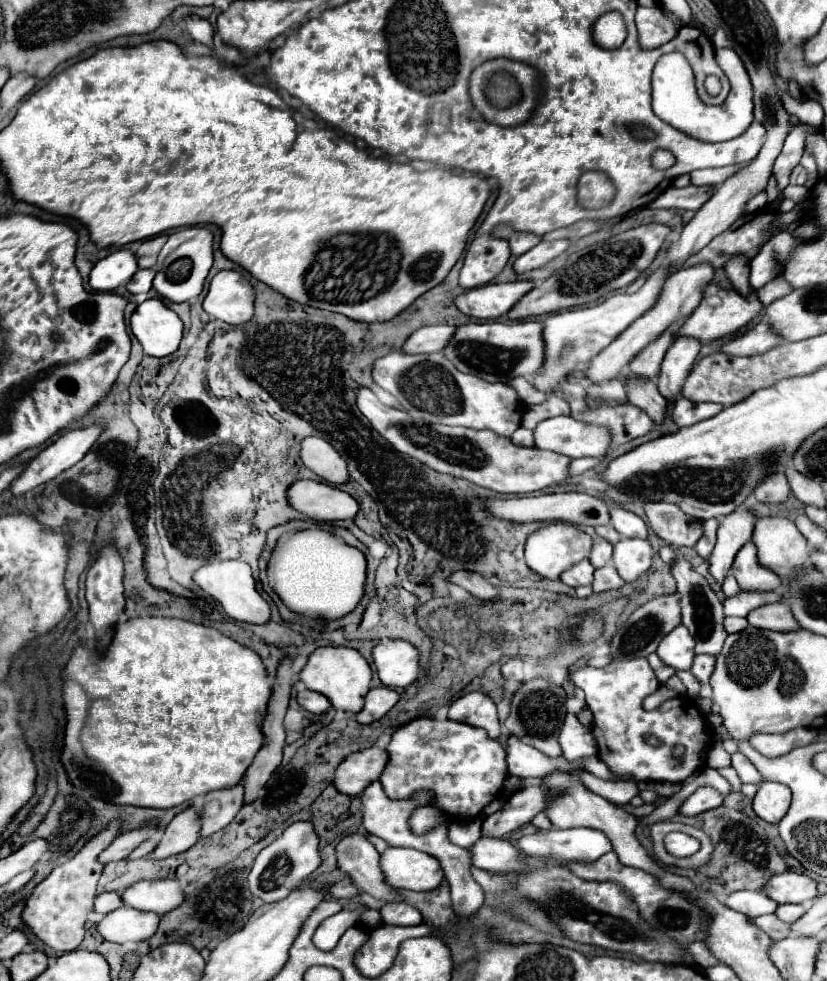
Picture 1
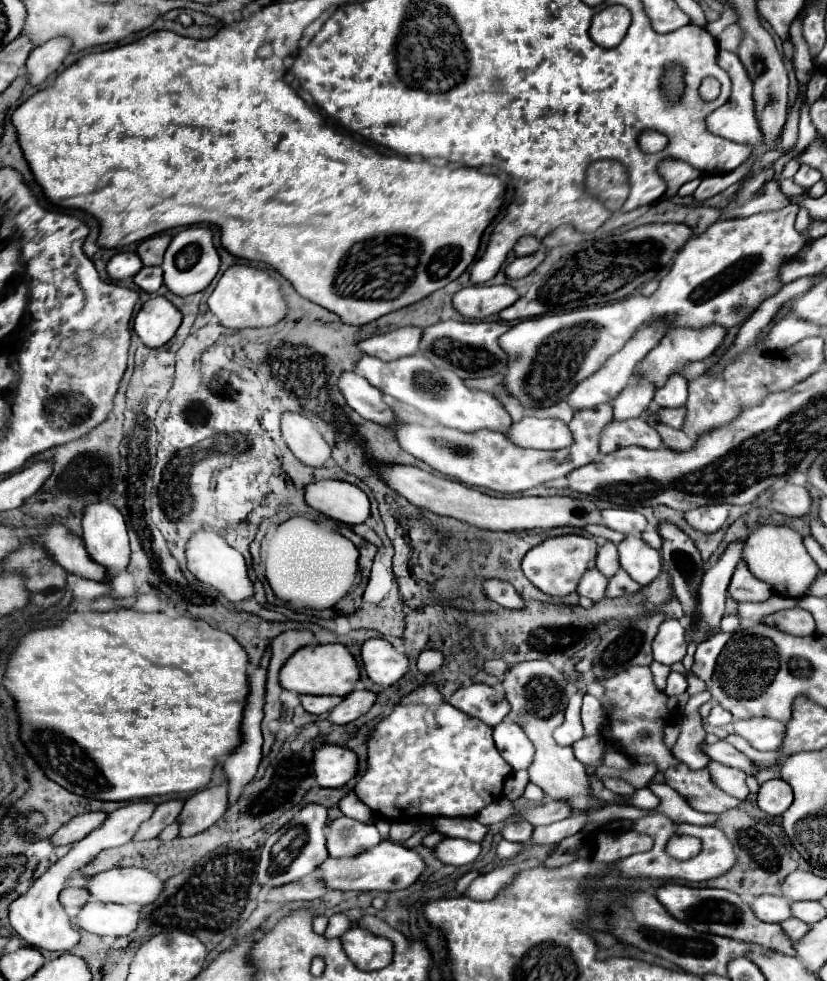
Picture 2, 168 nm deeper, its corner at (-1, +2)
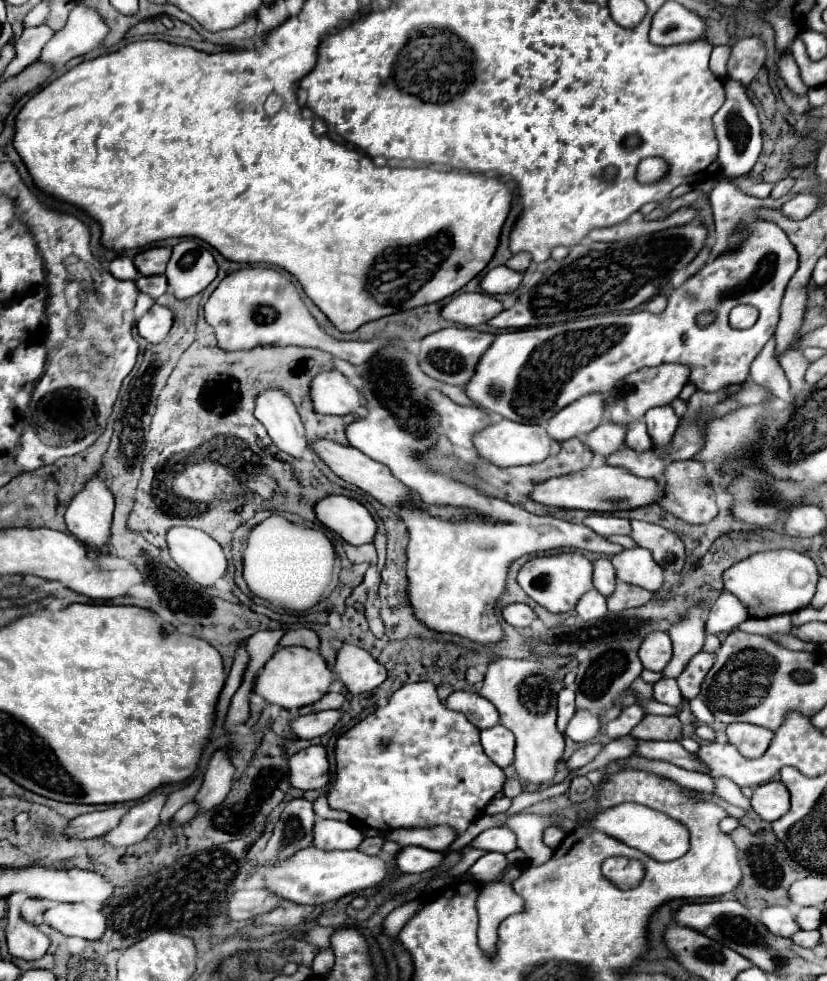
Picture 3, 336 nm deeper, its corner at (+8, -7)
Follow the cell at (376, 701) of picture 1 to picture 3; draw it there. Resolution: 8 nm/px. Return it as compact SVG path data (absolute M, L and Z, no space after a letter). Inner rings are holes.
M325 710L325 712L307 714L307 716L295 716L289 726L297 738L311 740L311 738L317 738L329 732L337 724L341 714L343 710Z

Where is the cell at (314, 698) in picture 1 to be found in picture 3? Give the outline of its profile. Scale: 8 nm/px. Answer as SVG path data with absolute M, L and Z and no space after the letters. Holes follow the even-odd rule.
M327 692L321 700L299 708L299 714L311 714L311 712L321 712L321 710L339 710L345 704L345 700L347 698L341 692Z

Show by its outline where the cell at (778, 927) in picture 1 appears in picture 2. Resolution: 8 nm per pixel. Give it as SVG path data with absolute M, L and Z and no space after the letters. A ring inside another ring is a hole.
M786 919L786 921L782 921L780 923L780 927L784 929L784 933L792 939L792 941L798 941L808 929L810 929L810 925L806 925L806 923L802 923L802 921L798 921L798 919Z

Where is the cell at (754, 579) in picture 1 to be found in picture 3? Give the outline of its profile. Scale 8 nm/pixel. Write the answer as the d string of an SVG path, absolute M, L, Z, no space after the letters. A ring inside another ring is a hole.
M727 590L721 592L721 596L713 602L711 610L709 610L709 618L705 622L705 630L707 634L729 634L731 630L735 630L741 622L747 620L747 608Z

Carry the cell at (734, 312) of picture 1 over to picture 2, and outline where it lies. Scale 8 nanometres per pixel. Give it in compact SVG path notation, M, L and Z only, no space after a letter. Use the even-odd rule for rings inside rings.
M676 327L674 331L670 331L670 335L664 335L660 343L644 357L644 361L640 363L640 375L646 381L652 381L656 387L662 387L666 379L682 367L682 363L706 359L708 355L712 355L722 345L724 337L726 331L722 331L722 327L702 327L702 331L694 331L694 327Z

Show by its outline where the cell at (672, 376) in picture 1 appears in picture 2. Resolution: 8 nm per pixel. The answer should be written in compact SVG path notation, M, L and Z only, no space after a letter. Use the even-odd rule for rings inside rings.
M678 373L678 375L670 375L666 387L656 389L654 403L658 407L682 407L686 403L686 397L688 397L688 385L682 373Z

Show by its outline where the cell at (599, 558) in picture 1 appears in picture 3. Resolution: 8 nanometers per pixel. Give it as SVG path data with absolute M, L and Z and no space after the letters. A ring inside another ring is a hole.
M599 558L595 564L593 564L595 572L593 572L593 582L595 582L595 588L603 594L603 596L611 596L615 586L617 586L617 576L615 576L615 568L613 564L609 562L609 558Z

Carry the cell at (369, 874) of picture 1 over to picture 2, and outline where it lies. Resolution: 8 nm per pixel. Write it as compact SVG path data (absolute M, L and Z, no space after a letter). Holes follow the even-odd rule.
M350 817L334 819L328 825L328 853L334 859L360 855L362 851L368 851L368 847L376 847L380 841L382 837L374 825L364 825Z

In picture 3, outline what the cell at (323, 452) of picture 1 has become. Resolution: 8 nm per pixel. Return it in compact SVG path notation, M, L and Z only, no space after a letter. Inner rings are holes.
M269 386L259 392L255 418L267 428L271 440L279 450L291 456L303 456L307 438L303 422L297 414L295 402L277 386Z

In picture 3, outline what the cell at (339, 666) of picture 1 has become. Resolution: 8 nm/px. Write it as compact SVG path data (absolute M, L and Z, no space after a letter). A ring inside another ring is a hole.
M299 646L279 648L267 660L267 664L263 664L263 668L257 672L253 694L259 694L269 704L277 704L285 710L297 710L301 706L307 706L319 700L329 690L331 680L333 680L333 674L327 668L327 662L317 652L309 648L299 648Z

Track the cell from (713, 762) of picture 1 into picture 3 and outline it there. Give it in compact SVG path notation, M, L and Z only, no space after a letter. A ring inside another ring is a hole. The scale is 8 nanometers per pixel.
M715 780L715 784L717 784L717 796L719 796L719 798L727 800L729 804L741 806L741 808L745 808L745 810L749 810L749 808L751 808L749 798L745 798L745 796L741 794L739 786L737 786L737 784L733 784L731 780Z

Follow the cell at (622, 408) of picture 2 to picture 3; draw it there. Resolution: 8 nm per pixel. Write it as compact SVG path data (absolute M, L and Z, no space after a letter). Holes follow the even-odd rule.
M605 422L605 424L597 426L593 432L585 434L585 436L583 436L583 444L585 444L595 456L601 456L601 458L605 460L609 454L613 454L617 448L623 446L623 442L625 442L625 432L627 432L627 426Z

